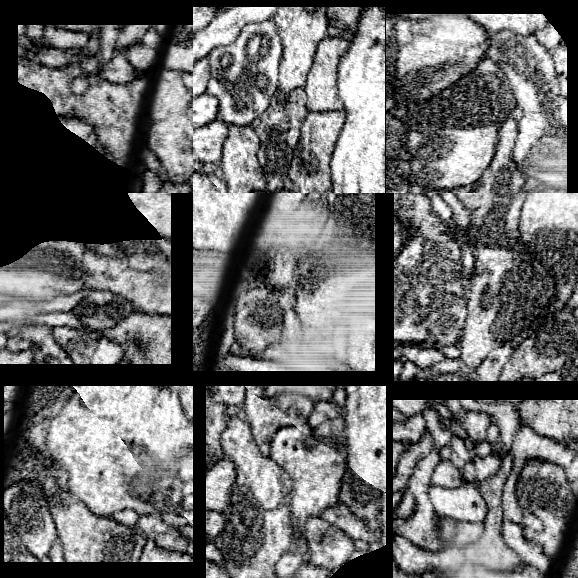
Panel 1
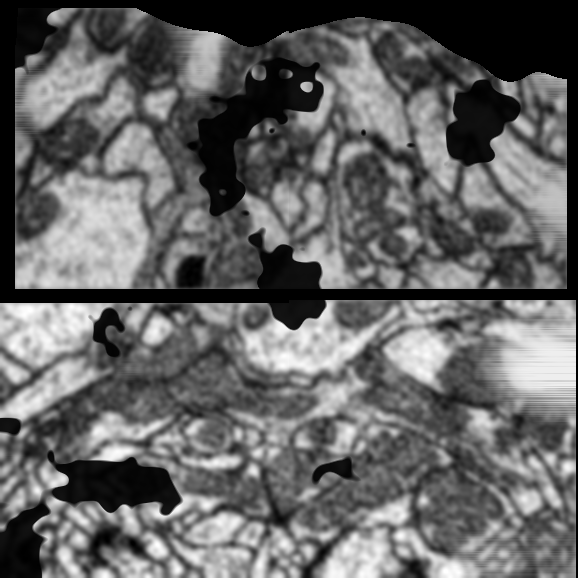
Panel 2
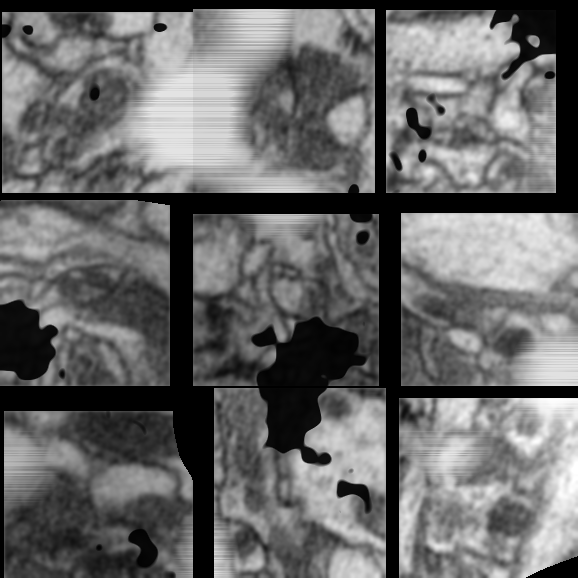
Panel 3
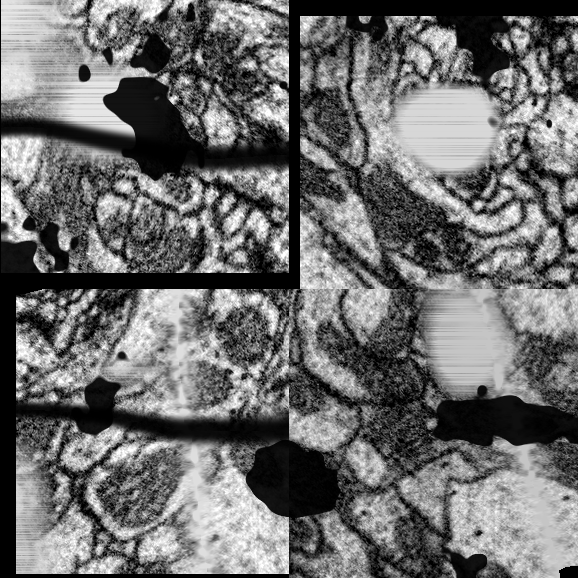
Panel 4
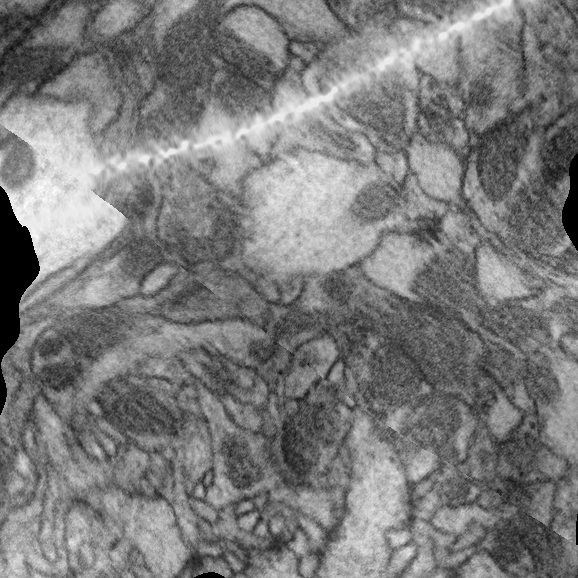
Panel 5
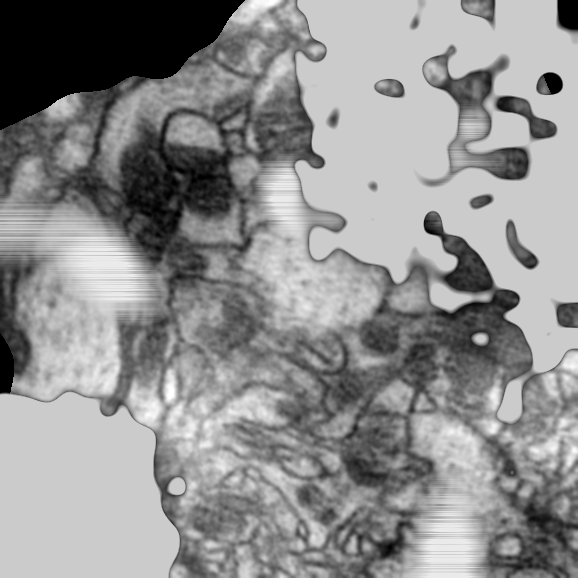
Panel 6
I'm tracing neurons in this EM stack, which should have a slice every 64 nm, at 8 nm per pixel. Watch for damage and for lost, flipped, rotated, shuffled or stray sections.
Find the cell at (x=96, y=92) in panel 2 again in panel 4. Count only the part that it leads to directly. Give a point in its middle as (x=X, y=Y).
(x=346, y=562)

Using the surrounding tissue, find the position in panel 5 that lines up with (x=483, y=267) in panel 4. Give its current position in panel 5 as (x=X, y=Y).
(x=40, y=402)

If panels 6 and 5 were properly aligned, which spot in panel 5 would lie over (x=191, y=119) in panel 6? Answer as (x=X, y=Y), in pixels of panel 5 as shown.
(x=262, y=20)

